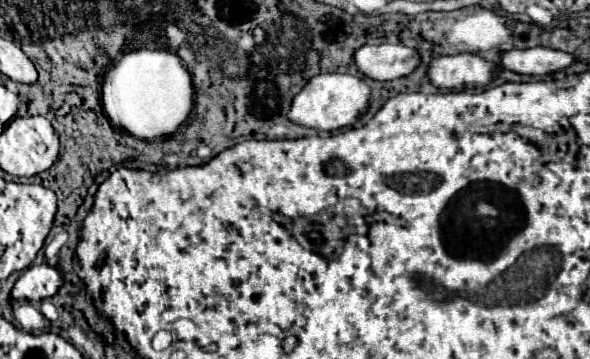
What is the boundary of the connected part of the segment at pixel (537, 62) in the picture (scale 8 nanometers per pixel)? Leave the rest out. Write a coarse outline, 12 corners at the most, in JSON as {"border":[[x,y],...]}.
{"border":[[548,47],[512,49],[504,69],[546,75],[568,67],[572,55]]}

